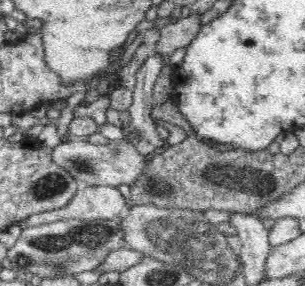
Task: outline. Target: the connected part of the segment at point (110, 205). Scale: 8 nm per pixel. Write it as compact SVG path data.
M109 185L81 186L76 195L68 202L67 206L58 211L48 211L35 215L28 221L20 220L22 227L40 225L40 223L52 223L60 219L116 219L126 207L124 196L118 187Z

